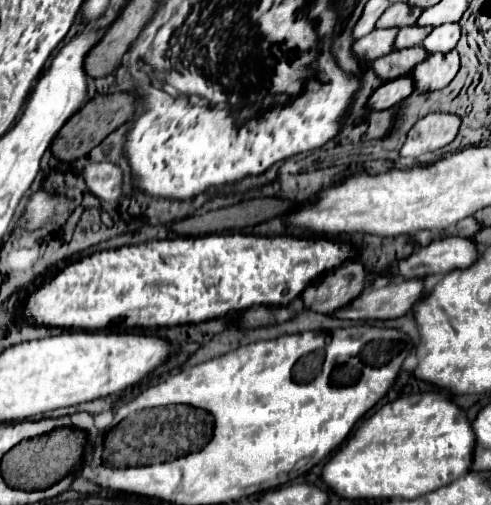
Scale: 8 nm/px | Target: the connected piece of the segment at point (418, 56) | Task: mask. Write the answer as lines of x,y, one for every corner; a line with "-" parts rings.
422,46
416,48
406,48
406,50
394,50
378,60
372,62
372,70
376,72
376,76
380,80
394,80
394,78
402,78
408,76
412,72
412,68
416,64
420,64
426,58
426,50
422,50

